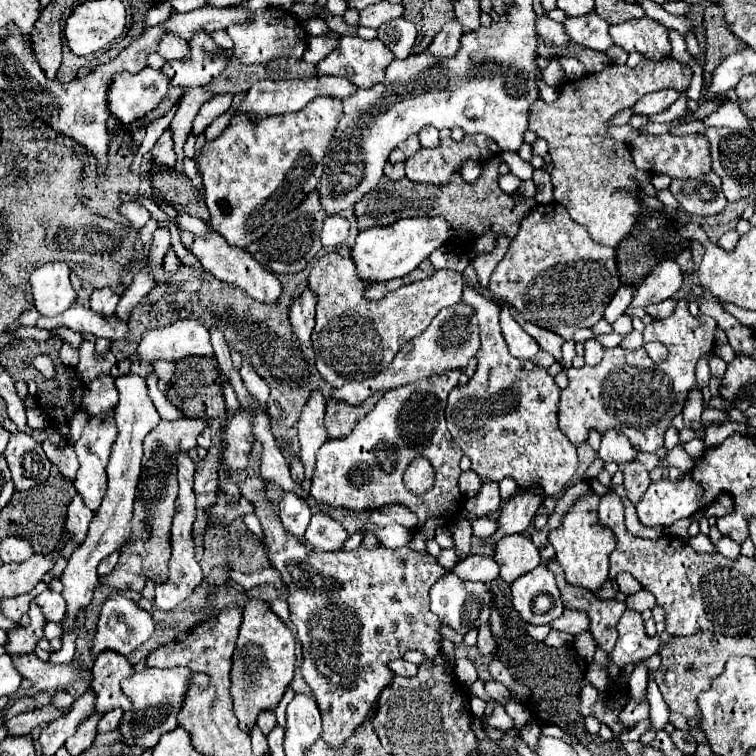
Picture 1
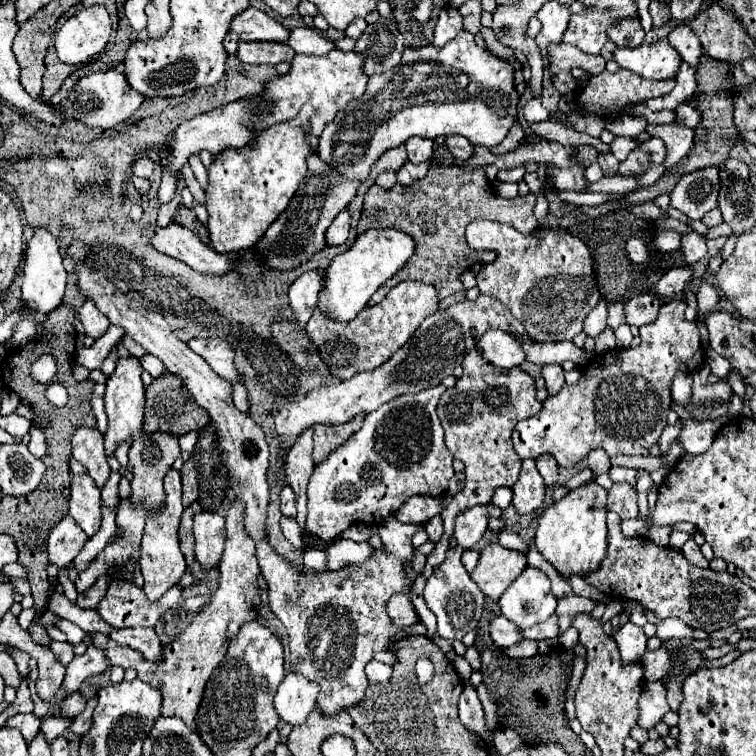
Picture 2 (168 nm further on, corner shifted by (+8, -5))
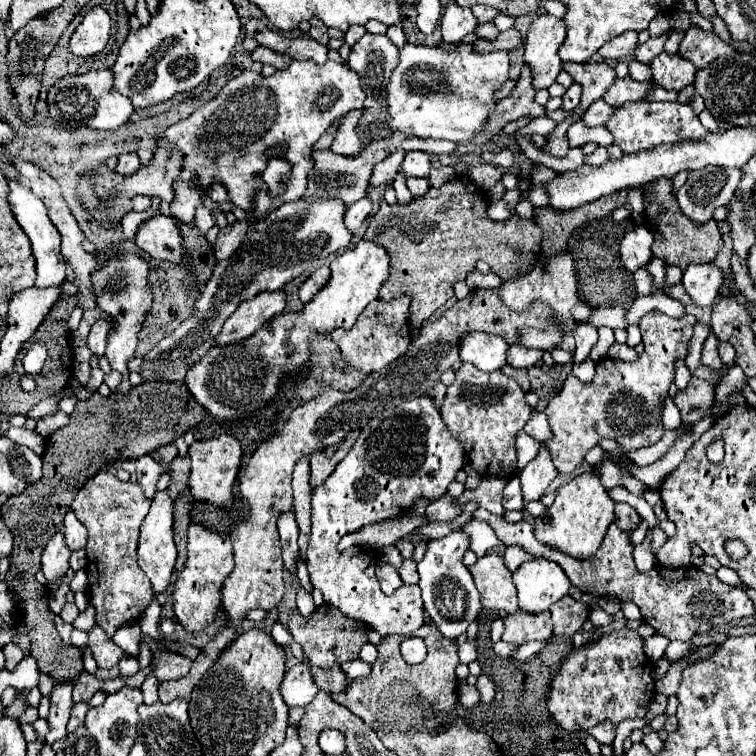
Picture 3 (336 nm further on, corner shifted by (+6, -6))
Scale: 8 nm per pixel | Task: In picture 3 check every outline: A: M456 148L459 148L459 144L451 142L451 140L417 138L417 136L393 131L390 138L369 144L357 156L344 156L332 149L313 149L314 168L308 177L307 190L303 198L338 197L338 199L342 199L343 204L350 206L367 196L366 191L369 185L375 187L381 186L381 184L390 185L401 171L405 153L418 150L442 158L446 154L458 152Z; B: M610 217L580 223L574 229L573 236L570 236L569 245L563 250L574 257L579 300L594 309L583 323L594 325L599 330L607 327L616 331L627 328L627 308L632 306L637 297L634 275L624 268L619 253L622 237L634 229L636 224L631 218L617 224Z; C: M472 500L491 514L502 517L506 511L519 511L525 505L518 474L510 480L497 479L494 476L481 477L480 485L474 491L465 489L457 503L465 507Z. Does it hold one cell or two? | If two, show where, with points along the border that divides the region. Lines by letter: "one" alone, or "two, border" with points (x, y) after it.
A: two, border (405, 152), (401, 148), (397, 148), (379, 161), (371, 171), (369, 177), (370, 184)
B: two, border (593, 308), (618, 306), (626, 309)
C: two, border (507, 480), (501, 500), (506, 510)

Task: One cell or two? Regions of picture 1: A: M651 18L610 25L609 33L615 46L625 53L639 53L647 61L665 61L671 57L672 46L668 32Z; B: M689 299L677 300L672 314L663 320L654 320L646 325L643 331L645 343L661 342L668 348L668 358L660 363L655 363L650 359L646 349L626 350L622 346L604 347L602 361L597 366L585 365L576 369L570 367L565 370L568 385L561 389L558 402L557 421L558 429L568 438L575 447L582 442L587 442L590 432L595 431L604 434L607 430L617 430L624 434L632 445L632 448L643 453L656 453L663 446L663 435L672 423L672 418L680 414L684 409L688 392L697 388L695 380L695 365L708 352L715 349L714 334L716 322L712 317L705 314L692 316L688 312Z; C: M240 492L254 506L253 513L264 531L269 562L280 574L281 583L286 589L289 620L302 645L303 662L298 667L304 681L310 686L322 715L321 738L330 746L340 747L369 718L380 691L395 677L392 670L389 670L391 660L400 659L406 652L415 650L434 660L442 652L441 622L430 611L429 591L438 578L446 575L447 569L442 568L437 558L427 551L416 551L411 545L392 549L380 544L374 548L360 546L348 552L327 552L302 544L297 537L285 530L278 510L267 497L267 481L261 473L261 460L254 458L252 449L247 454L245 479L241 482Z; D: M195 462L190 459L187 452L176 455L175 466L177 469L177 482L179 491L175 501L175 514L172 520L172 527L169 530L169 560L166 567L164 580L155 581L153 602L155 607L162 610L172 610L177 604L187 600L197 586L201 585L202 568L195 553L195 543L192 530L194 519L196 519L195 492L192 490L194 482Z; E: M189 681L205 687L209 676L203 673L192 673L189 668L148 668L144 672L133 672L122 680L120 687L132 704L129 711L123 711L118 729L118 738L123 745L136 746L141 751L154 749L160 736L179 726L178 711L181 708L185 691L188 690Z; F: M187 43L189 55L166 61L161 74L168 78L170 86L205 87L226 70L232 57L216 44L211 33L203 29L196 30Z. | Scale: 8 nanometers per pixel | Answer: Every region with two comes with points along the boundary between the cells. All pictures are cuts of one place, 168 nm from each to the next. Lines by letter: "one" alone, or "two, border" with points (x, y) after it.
A: one
B: one
C: one
D: one
E: one
F: one

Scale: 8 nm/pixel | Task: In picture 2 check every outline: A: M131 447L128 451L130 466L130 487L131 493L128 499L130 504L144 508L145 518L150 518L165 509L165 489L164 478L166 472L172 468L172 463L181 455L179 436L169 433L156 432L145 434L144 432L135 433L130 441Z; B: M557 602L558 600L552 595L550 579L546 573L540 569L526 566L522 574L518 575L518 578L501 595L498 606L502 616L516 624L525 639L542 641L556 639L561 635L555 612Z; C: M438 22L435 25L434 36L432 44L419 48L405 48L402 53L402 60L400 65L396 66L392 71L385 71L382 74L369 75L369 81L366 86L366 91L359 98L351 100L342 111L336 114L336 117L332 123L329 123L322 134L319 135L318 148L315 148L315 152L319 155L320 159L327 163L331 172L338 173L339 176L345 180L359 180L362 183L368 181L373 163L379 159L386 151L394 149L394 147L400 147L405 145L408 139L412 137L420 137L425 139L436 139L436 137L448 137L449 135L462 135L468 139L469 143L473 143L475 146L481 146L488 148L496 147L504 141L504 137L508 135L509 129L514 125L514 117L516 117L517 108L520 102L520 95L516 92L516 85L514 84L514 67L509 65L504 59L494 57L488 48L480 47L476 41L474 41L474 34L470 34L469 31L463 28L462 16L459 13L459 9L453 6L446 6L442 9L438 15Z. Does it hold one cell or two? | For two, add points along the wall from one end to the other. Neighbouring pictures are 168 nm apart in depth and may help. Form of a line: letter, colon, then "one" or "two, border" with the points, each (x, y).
A: one
B: two, border (554, 611), (546, 620), (521, 630)
C: two, border (462, 27), (455, 37), (451, 38), (442, 47), (437, 48), (431, 44)

